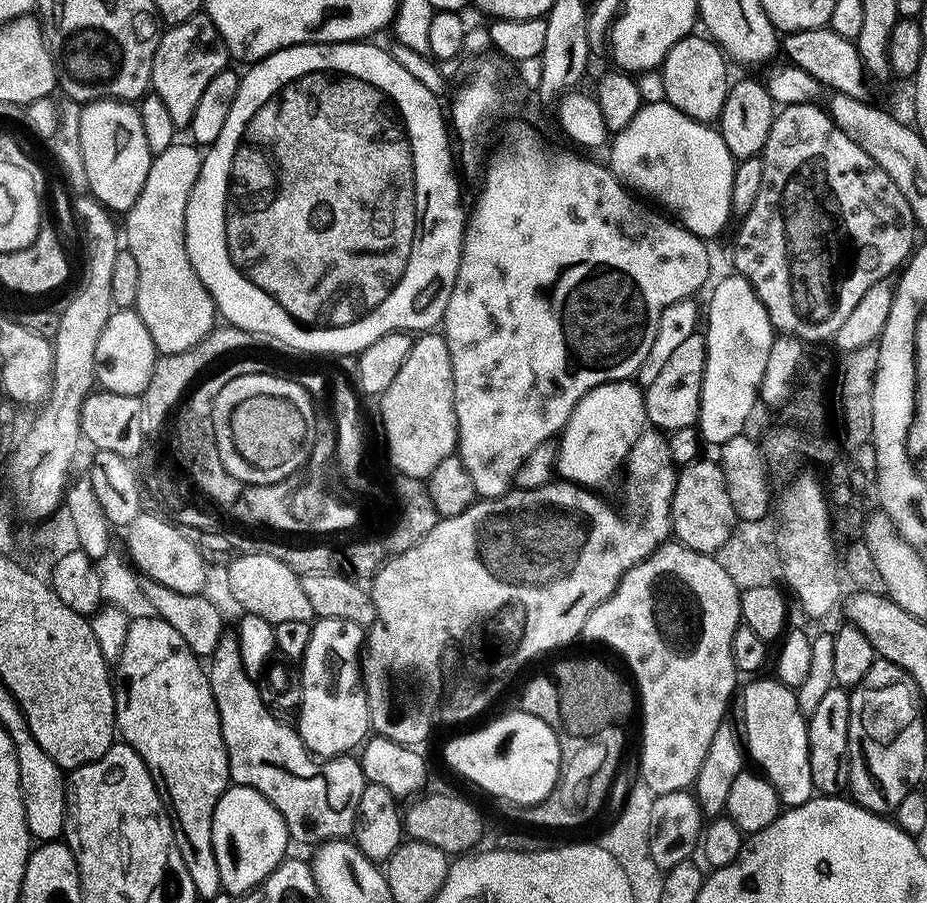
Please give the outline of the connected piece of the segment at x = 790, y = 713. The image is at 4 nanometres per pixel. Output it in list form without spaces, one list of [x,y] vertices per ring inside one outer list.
[[[775,678],[753,679],[753,684],[743,685],[738,696],[740,716],[744,719],[742,740],[747,755],[757,764],[765,780],[778,794],[785,809],[806,806],[817,795],[814,778],[810,774],[810,742],[808,720],[800,713],[793,689]]]

